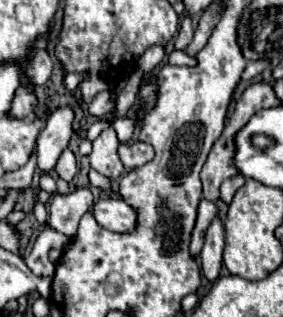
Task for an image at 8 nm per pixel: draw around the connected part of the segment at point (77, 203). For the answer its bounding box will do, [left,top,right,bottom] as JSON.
[50,187,94,235]

